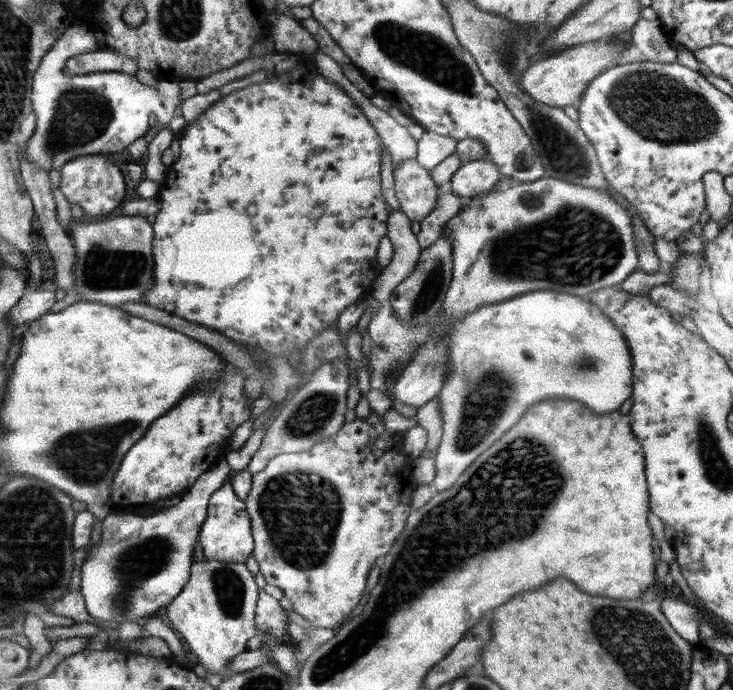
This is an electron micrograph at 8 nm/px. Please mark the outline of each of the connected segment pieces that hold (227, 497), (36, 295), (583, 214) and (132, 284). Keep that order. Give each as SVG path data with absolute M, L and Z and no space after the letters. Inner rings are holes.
M227 471L226 480L222 488L218 488L209 499L207 517L202 523L199 541L202 554L208 560L227 563L249 563L254 542L251 531L251 520L246 513L245 503L234 493L231 484L234 473Z
M28 287L21 299L10 309L9 321L17 327L36 320L52 308L56 302L54 295L54 291L33 290Z
M544 176L532 182L515 182L506 191L498 192L492 190L482 195L466 198L463 201L464 204L461 209L445 224L442 234L447 236L447 239L451 242L453 260L453 276L441 306L445 318L463 318L465 314L474 312L481 306L498 304L508 300L508 298L514 298L518 294L532 292L532 290L556 290L556 292L566 292L566 294L574 294L574 296L584 296L584 294L594 292L594 290L615 286L638 270L639 258L634 240L635 230L632 217L626 213L626 210L614 197L601 190L586 188L582 185L571 184L565 180Z
M119 215L116 218L88 218L71 222L68 228L74 238L77 259L72 270L75 289L81 300L102 302L117 307L126 301L141 302L144 293L154 286L153 226L146 216Z

